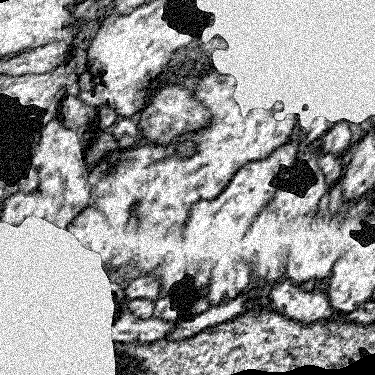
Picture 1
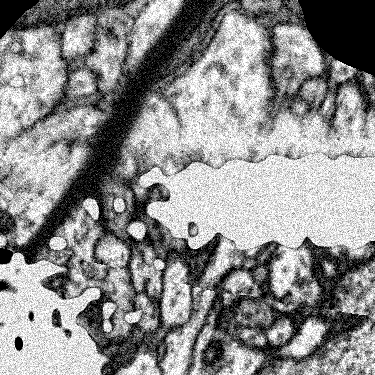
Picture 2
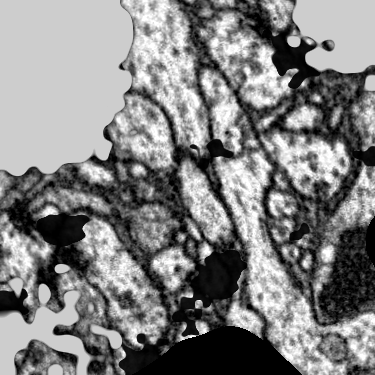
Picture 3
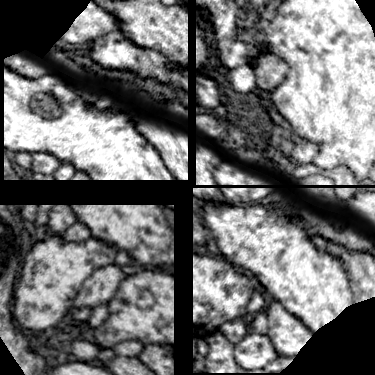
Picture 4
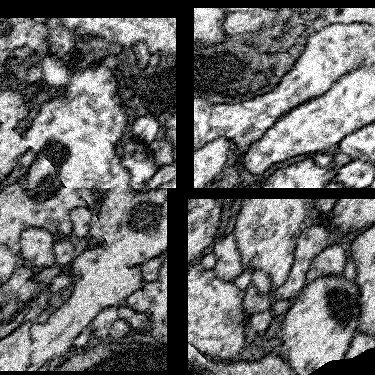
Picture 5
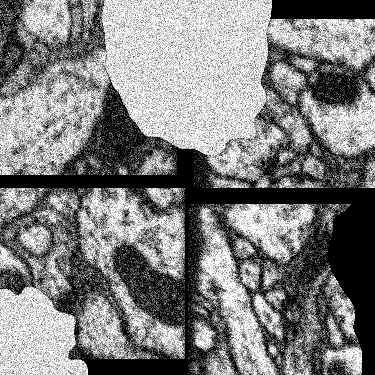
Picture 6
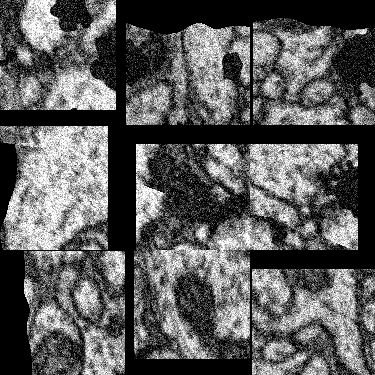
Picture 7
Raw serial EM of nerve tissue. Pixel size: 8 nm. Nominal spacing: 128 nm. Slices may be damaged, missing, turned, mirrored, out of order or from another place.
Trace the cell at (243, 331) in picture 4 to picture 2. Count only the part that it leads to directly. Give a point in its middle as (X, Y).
(313, 92)

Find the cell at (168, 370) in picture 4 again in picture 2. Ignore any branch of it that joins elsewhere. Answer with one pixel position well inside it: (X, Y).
(350, 117)

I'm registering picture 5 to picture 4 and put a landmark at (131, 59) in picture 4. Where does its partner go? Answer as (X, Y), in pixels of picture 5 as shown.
(20, 184)

